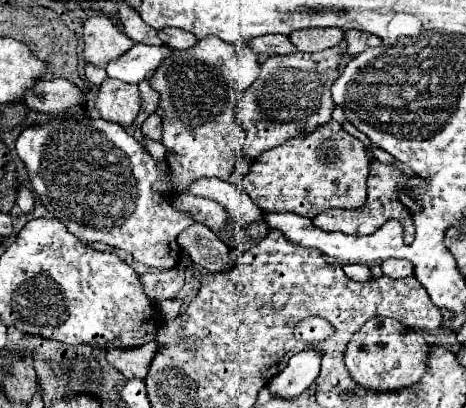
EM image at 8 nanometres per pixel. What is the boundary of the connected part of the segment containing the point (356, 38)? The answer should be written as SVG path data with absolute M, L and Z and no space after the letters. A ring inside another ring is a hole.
M348 30L348 32L346 32L346 44L348 44L348 54L356 56L356 54L364 52L366 48L378 46L378 44L380 44L380 38L378 38L378 36L368 36L368 38L366 38L366 32Z

